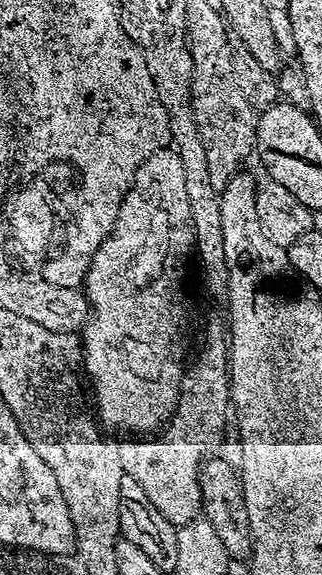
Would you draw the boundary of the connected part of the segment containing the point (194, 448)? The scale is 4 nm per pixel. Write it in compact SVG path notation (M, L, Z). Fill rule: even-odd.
M167 437L126 439L117 446L125 476L136 481L151 508L177 527L193 523L203 512L201 468L206 454L202 445L198 439Z

